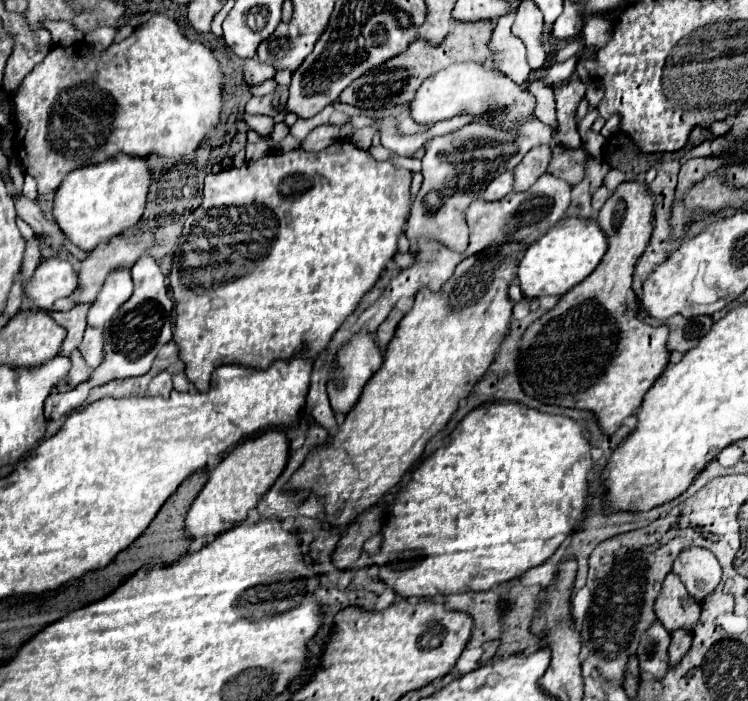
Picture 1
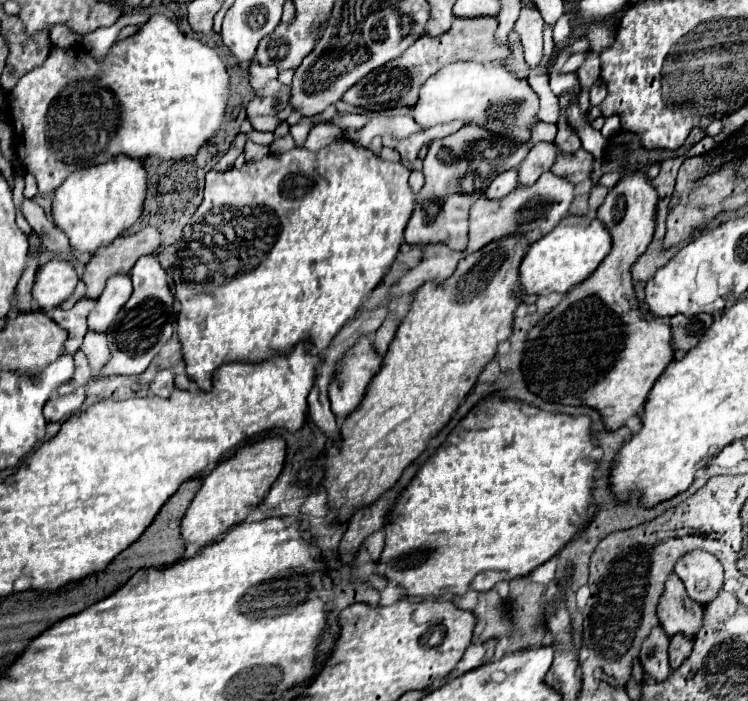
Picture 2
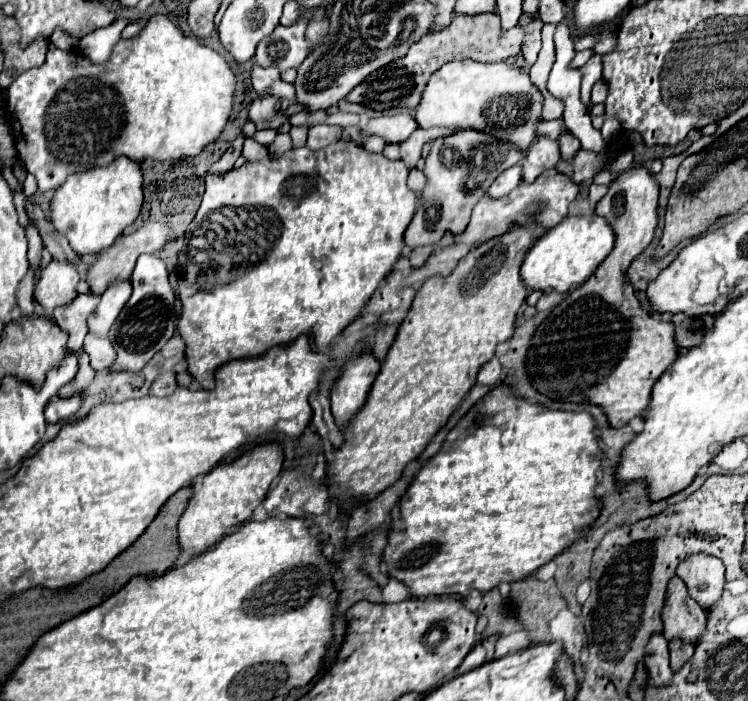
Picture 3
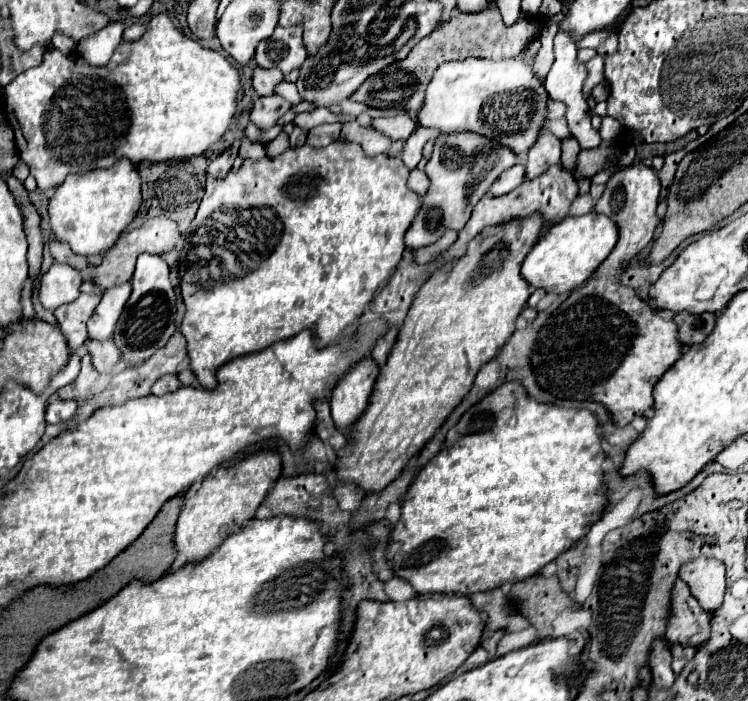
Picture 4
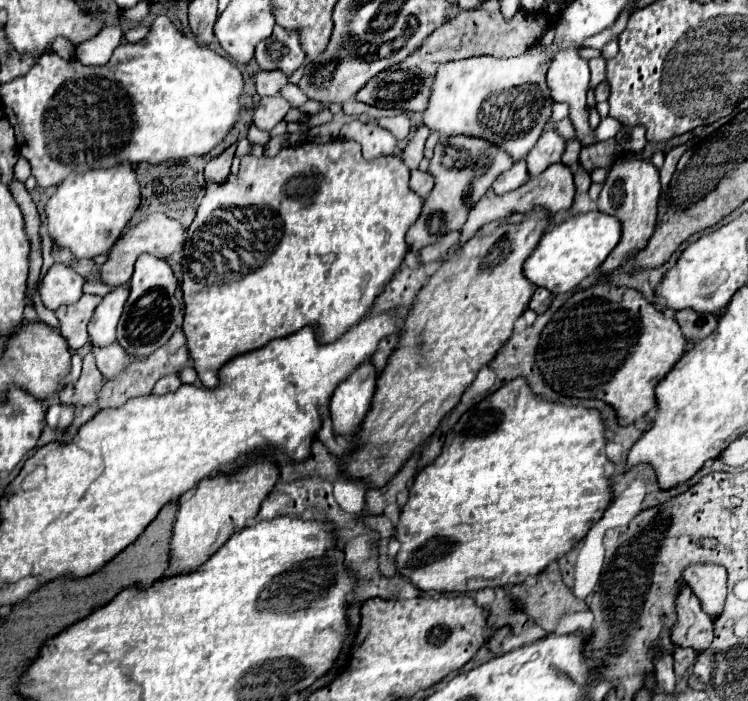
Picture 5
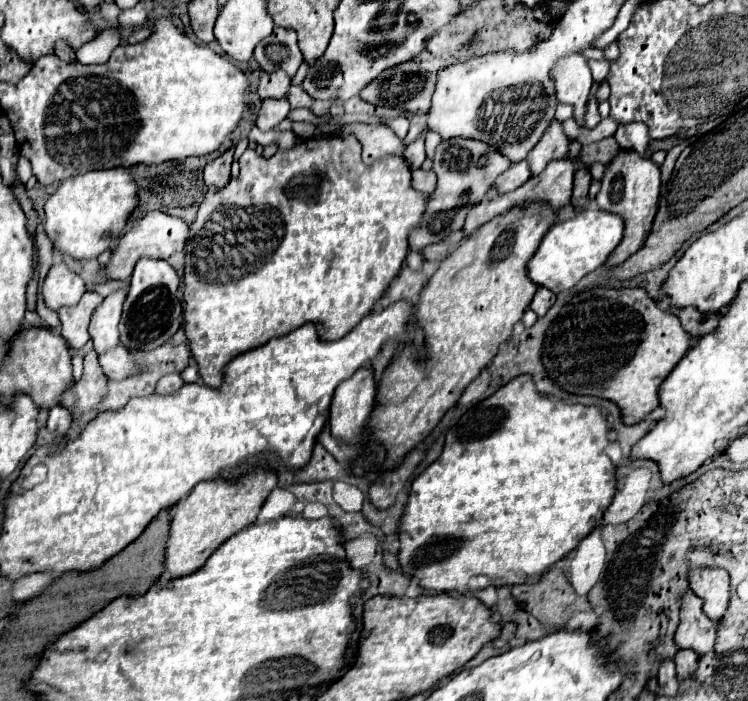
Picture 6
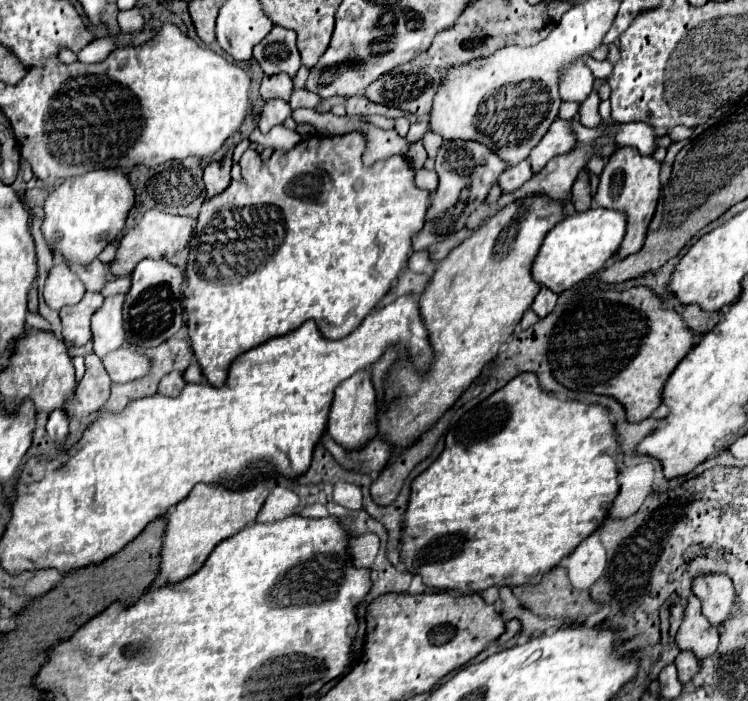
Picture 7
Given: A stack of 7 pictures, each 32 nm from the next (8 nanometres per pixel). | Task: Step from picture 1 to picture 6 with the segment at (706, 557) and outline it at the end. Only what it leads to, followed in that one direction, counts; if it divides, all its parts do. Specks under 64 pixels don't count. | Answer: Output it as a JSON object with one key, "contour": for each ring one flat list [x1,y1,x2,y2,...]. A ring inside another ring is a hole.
{"contour":[[692,570,690,588,704,602,704,614,716,624,730,606,730,578,724,570]]}

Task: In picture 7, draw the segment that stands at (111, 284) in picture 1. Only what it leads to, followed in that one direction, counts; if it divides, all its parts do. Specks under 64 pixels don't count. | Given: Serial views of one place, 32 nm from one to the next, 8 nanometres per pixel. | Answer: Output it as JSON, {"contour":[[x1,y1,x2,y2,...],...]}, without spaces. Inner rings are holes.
{"contour":[[124,296,106,298,104,306,92,316,94,352,100,360,108,356,108,352,122,348,126,342,126,332,122,326,122,304]]}

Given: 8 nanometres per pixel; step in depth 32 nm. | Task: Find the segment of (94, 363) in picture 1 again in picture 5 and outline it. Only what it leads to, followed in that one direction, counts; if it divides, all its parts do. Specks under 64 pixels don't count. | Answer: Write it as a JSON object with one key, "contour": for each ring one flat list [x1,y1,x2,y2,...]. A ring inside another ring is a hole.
{"contour":[[118,344,106,348,92,348,92,352,96,354,96,364,106,378,116,378,130,366,130,356]]}

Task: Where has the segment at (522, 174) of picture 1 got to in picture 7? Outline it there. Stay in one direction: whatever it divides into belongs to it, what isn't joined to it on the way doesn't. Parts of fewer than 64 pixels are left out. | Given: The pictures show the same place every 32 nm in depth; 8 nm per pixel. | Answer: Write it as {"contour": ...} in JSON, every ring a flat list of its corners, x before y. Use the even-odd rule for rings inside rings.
{"contour":[[562,118,554,120,546,136,536,144,536,148,528,156,532,170,540,172,548,164,548,160,572,150,574,144,576,144,576,132,572,132,572,120]]}

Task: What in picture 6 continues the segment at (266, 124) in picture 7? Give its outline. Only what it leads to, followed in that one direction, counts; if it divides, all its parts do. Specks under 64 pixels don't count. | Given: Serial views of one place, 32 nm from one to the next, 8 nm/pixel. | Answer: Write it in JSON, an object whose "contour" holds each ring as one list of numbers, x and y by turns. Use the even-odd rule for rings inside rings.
{"contour":[[270,98,270,100,264,100,262,102,262,108,258,112,258,118,256,118,256,126,262,130,262,132,268,132,270,128,278,126,290,112,290,104,288,100,284,98]]}

